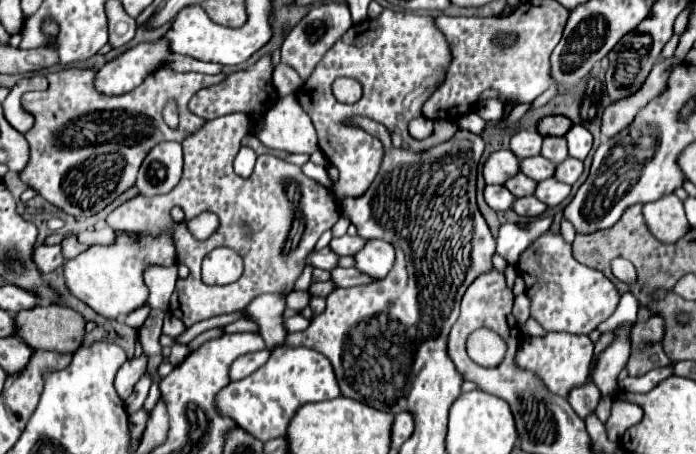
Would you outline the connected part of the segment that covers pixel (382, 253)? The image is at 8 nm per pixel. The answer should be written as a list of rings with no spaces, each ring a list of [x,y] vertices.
[[[367,240],[365,246],[353,254],[355,268],[373,280],[381,280],[387,276],[387,272],[393,266],[395,260],[395,250],[389,242],[385,240]]]

